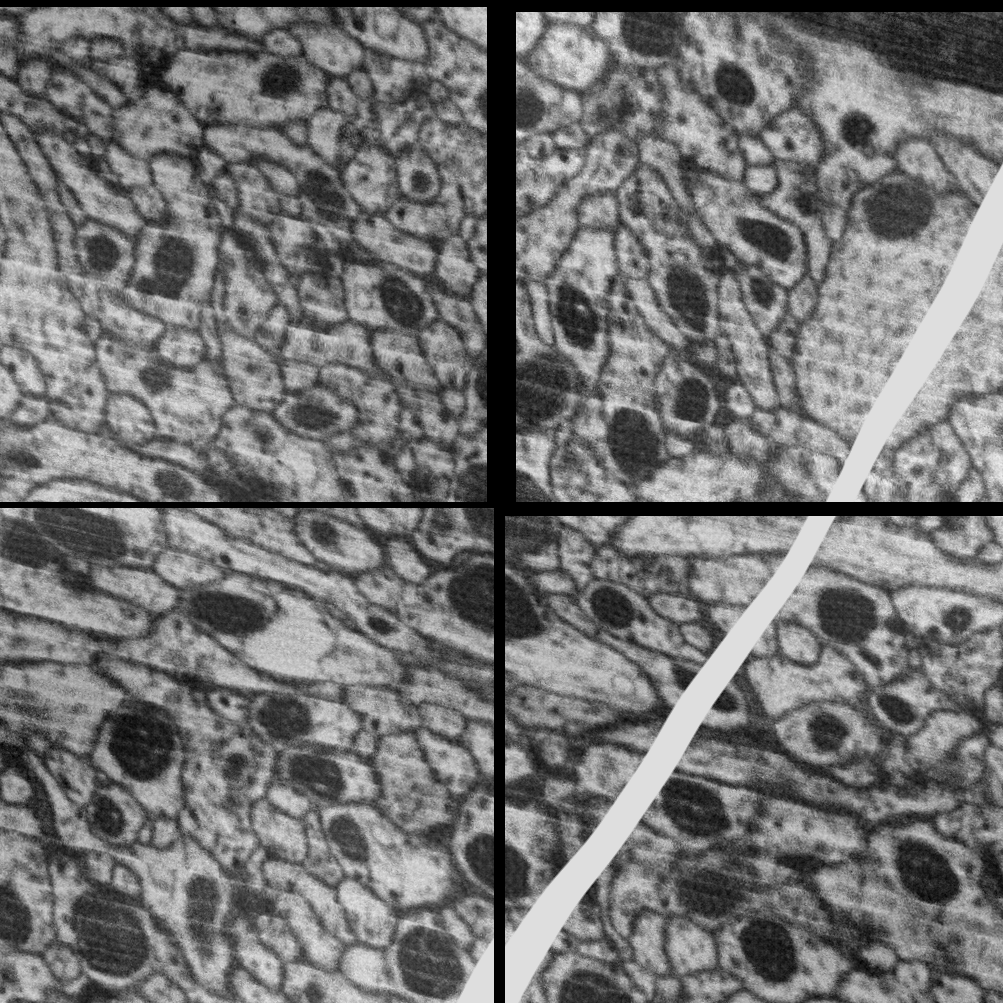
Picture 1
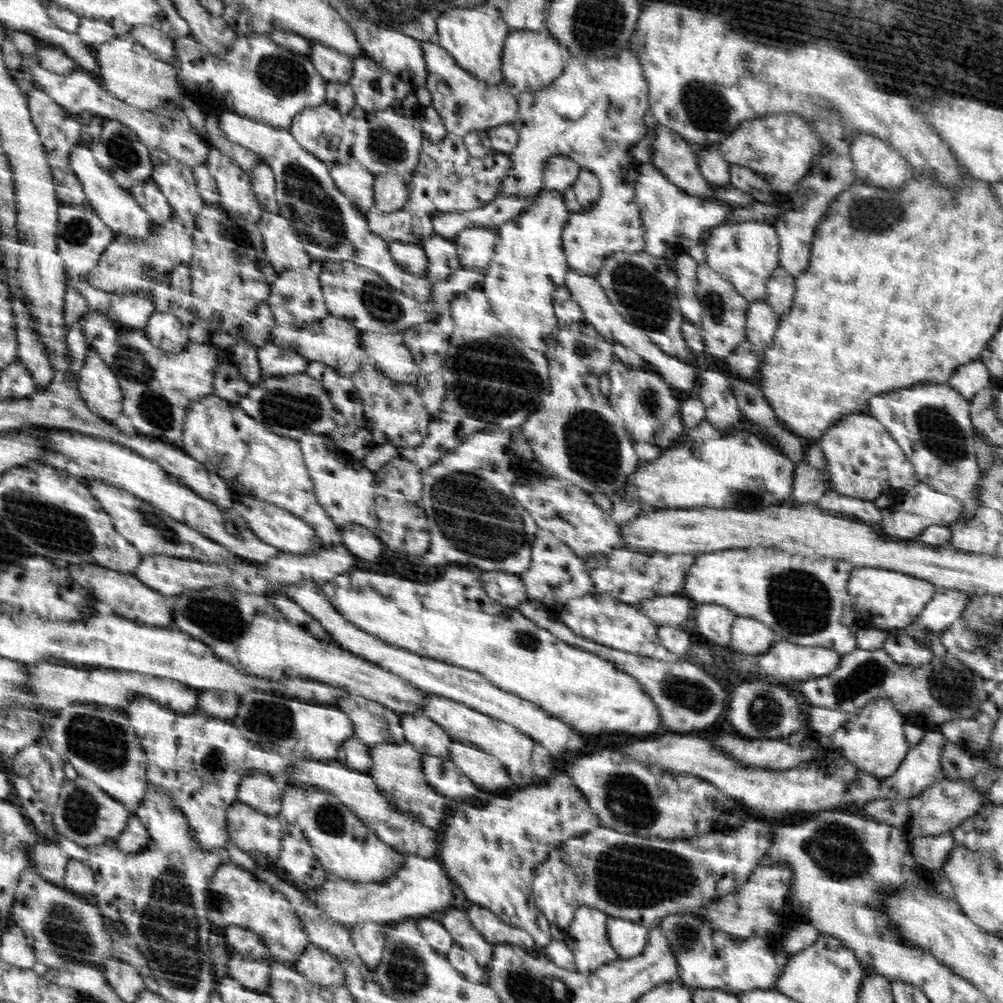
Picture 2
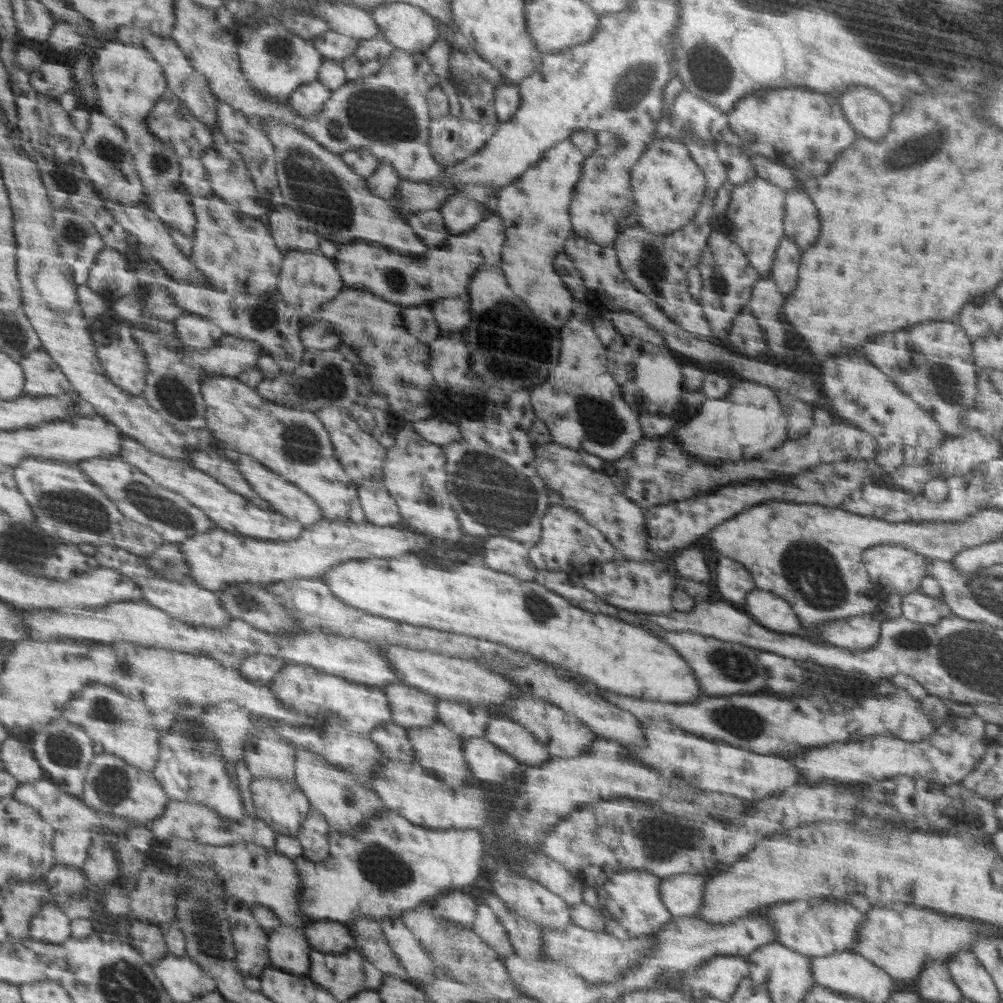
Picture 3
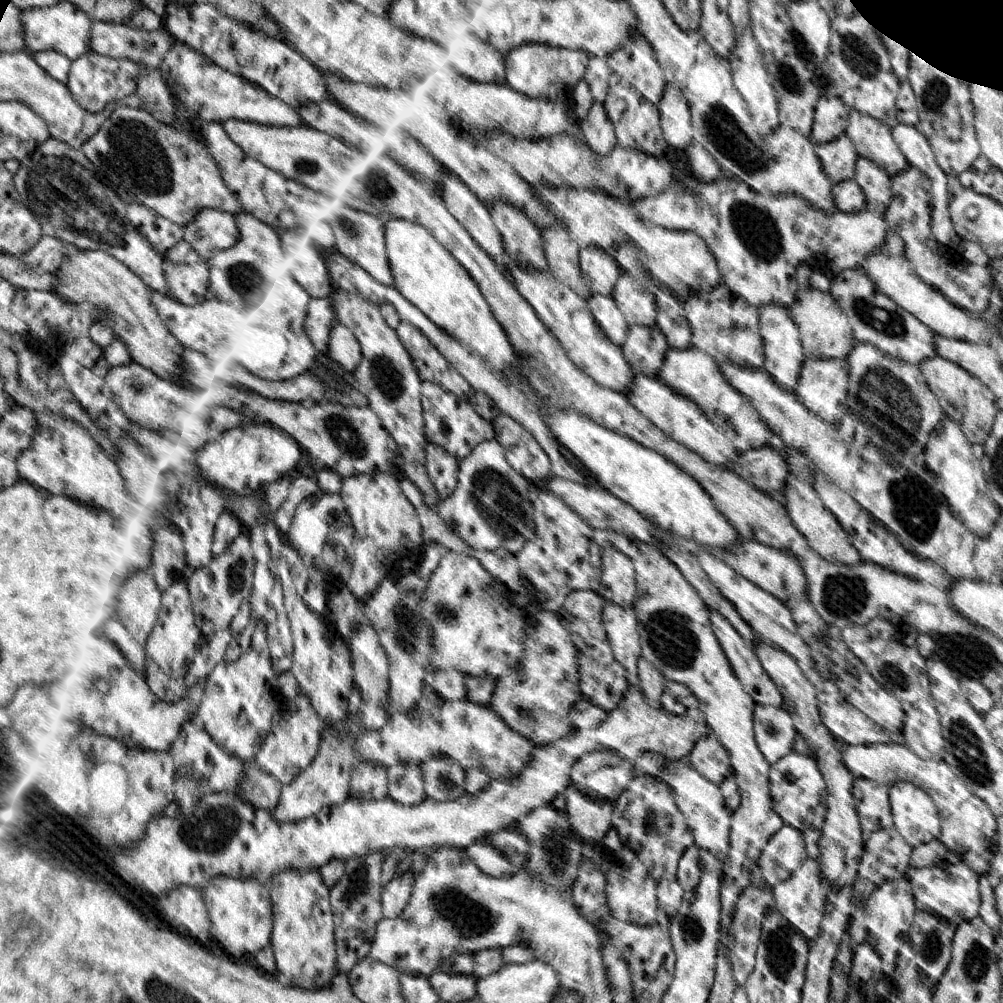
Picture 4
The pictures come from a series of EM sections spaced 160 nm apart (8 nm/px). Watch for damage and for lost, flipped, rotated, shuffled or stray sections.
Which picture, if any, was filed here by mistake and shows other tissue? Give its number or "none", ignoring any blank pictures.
none

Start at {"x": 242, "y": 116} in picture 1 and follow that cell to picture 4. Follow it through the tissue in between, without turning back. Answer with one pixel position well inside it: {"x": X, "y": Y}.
{"x": 529, "y": 985}

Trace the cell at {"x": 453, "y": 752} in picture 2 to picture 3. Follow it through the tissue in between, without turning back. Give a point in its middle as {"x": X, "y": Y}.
{"x": 506, "y": 735}

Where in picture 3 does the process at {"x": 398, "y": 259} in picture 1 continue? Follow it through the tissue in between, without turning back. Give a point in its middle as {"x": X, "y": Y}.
{"x": 430, "y": 226}

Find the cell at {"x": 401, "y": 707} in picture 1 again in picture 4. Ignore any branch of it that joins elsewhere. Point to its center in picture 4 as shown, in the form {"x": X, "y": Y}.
{"x": 643, "y": 348}

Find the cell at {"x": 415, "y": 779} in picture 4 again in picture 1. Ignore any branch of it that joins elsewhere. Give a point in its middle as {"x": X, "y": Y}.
{"x": 455, "y": 268}

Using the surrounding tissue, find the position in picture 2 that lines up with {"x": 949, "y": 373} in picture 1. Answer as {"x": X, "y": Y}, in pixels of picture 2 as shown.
{"x": 877, "y": 372}

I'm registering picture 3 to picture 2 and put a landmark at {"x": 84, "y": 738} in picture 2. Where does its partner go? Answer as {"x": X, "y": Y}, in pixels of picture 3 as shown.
{"x": 103, "y": 719}

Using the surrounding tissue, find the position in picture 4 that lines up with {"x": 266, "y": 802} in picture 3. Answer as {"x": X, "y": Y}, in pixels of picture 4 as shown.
{"x": 841, "y": 330}

